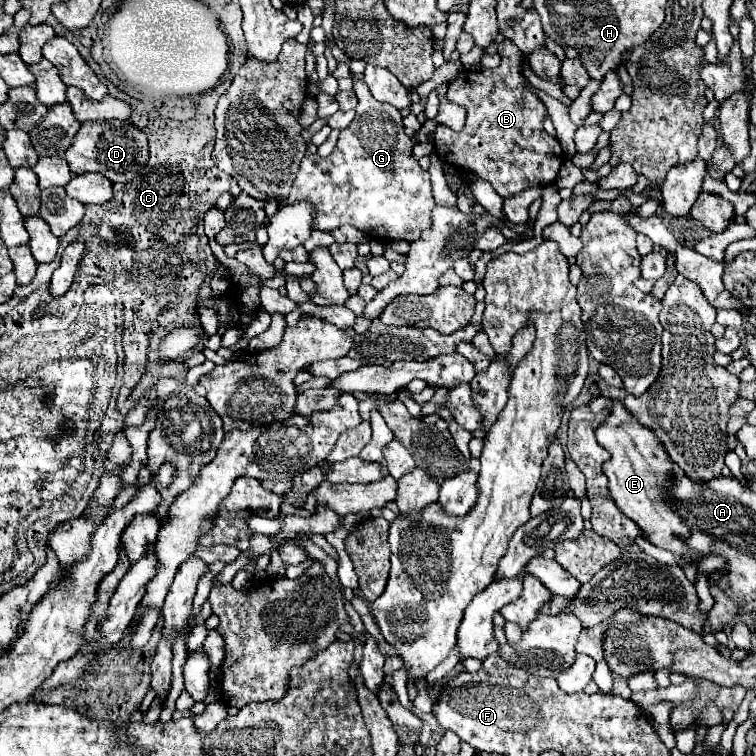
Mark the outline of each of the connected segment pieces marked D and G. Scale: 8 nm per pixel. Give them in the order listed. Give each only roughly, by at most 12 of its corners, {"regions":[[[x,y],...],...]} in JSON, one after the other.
{"regions":[[[128,120],[82,122],[64,154],[70,172],[128,182],[148,140]],[[354,82],[328,158],[304,156],[278,208],[314,230],[390,240],[432,226],[430,174],[400,112]]]}

